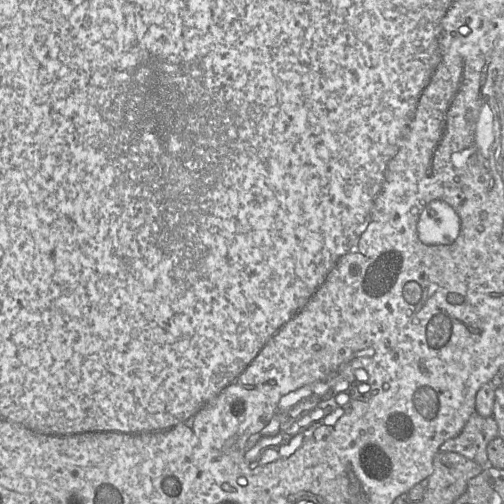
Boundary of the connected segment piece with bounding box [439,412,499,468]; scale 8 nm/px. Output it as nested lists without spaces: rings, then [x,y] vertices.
[[[474,412],[462,431],[446,440],[439,450],[459,453],[484,468],[492,467],[489,464],[487,446],[497,436],[499,436],[499,429],[494,417],[483,417]]]

